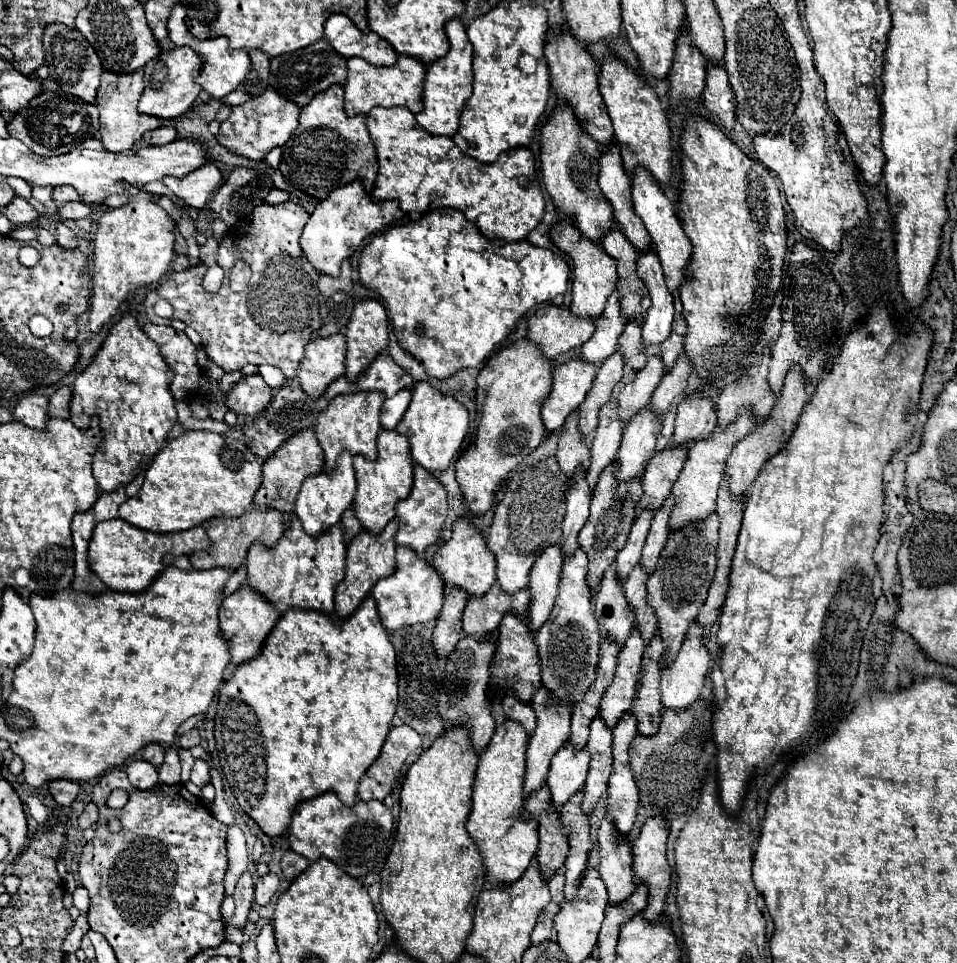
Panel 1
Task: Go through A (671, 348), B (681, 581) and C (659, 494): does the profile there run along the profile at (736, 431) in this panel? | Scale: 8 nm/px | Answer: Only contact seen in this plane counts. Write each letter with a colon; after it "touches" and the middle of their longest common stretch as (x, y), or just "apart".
A: apart
B: touches (692, 523)
C: touches (680, 472)

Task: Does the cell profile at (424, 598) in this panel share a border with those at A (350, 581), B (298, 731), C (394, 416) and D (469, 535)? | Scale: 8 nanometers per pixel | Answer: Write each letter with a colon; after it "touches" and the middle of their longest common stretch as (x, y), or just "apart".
A: touches (390, 574)
B: touches (378, 614)
C: apart
D: touches (437, 573)

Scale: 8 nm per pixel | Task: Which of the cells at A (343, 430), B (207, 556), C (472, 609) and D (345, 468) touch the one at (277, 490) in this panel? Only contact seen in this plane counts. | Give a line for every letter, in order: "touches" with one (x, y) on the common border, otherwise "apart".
A: touches (320, 446)
B: touches (272, 508)
C: apart
D: touches (301, 485)

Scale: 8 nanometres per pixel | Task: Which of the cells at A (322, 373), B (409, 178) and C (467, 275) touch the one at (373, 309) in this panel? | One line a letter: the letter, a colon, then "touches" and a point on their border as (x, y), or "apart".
A: touches (345, 353)
B: apart
C: touches (387, 315)

